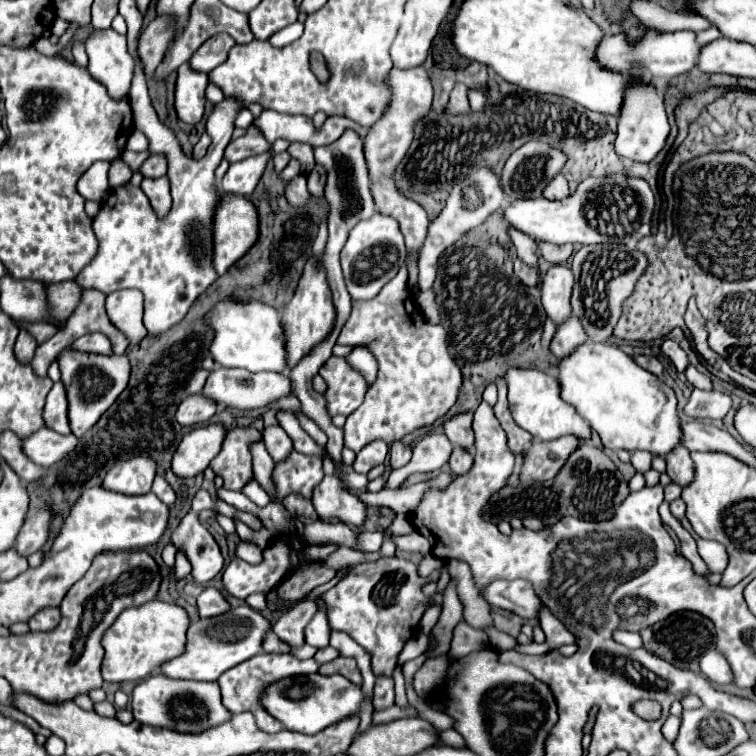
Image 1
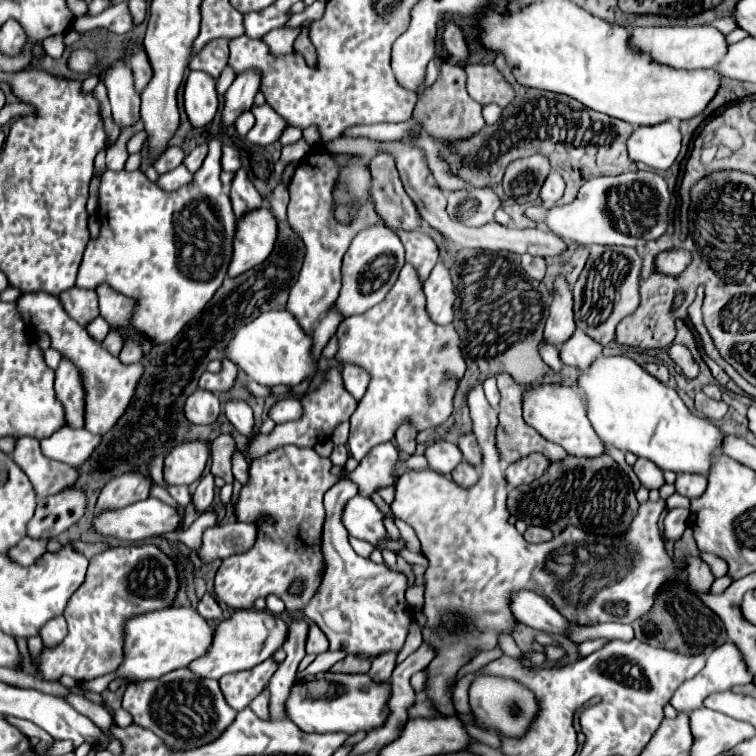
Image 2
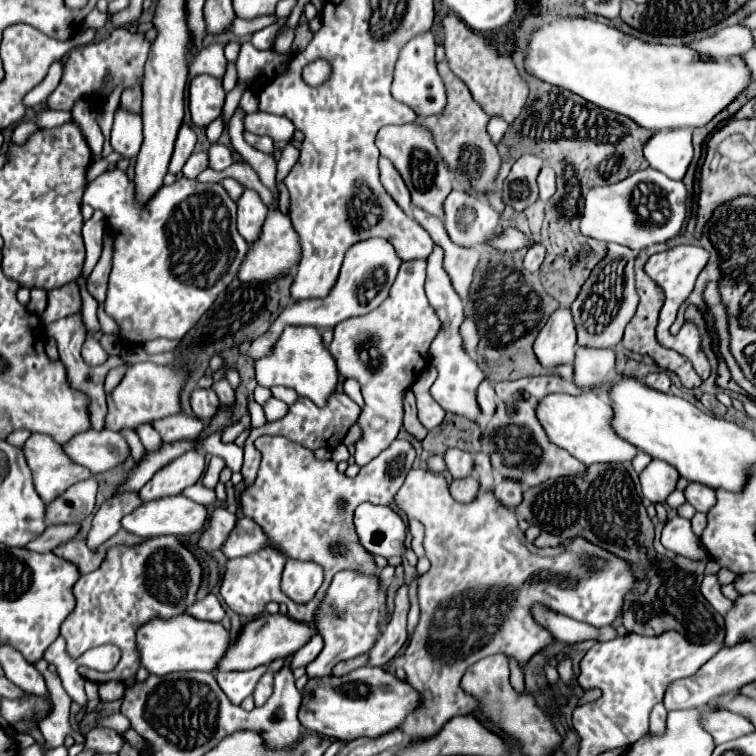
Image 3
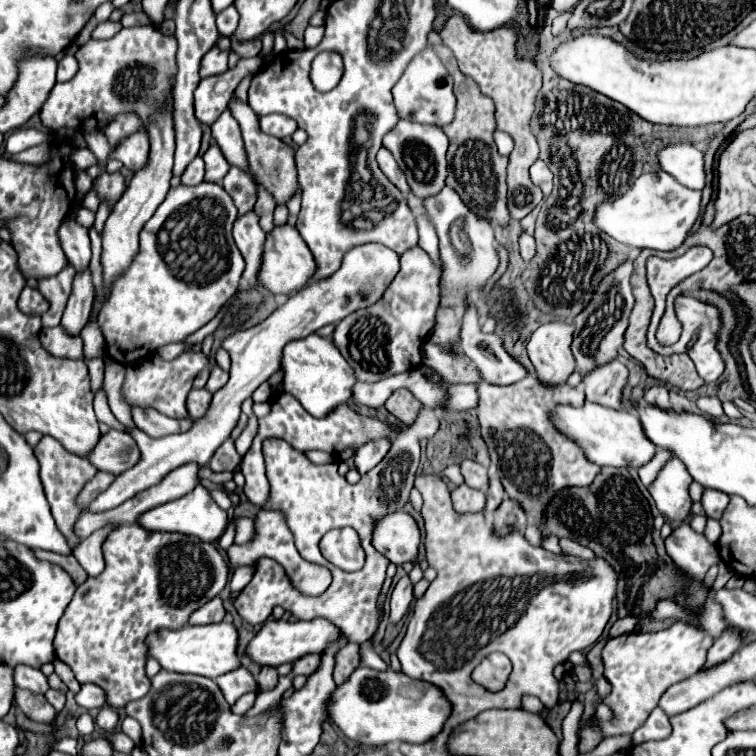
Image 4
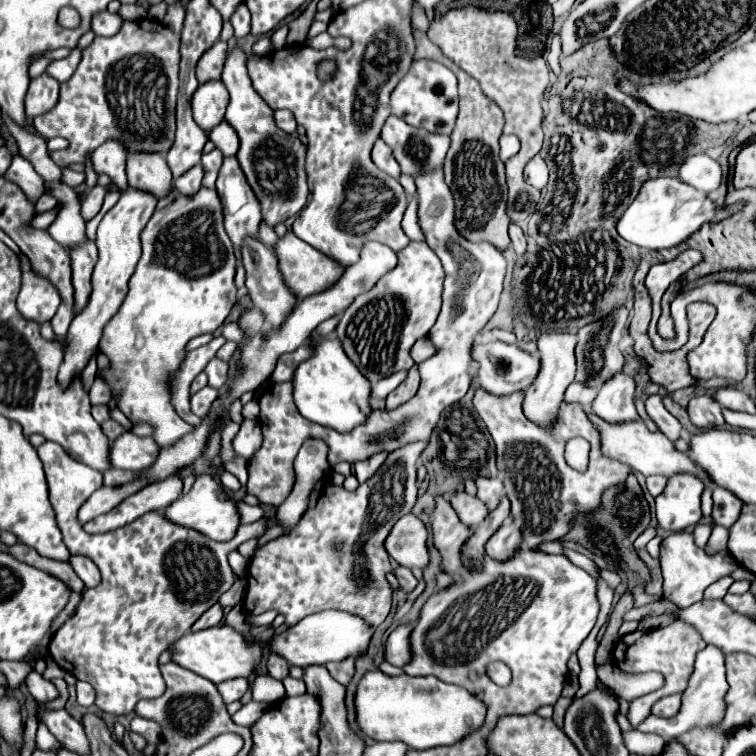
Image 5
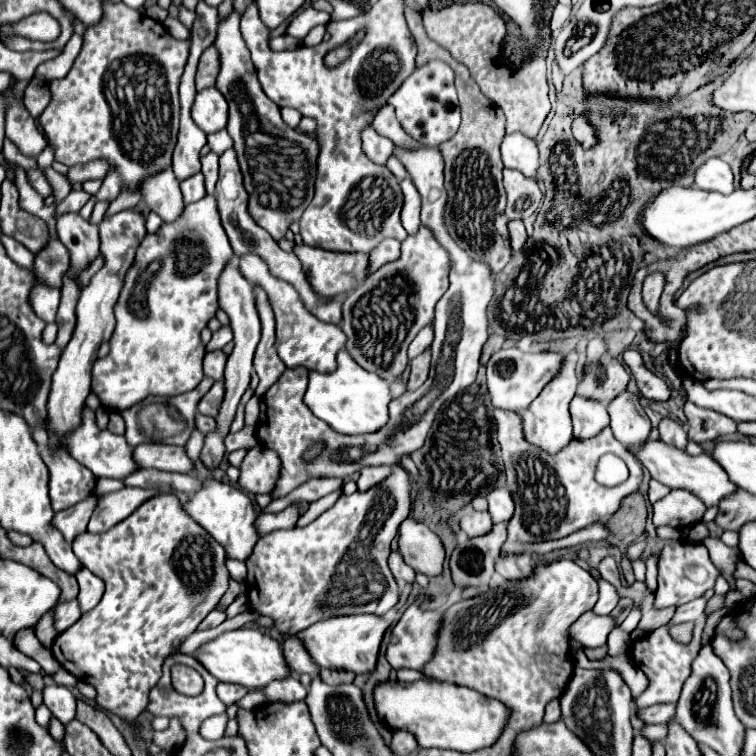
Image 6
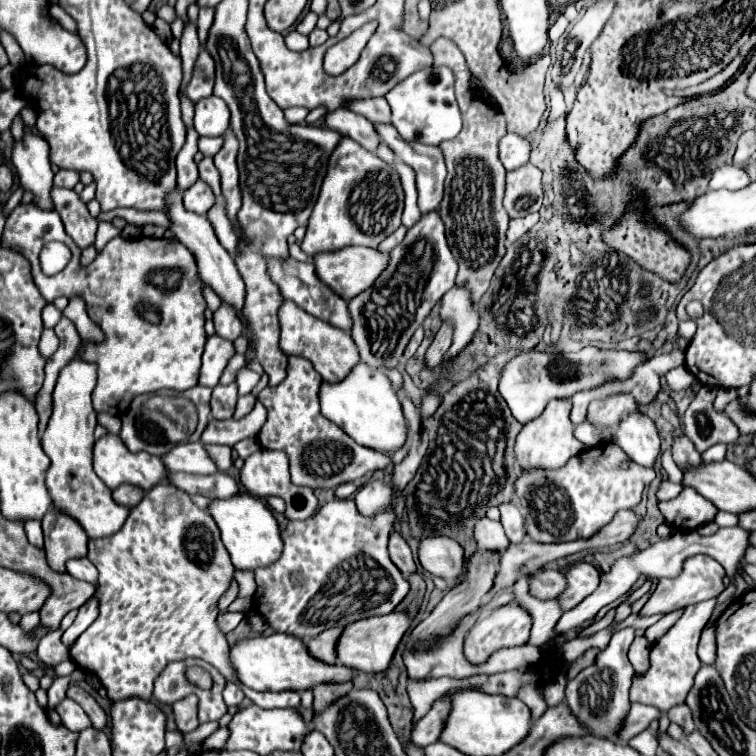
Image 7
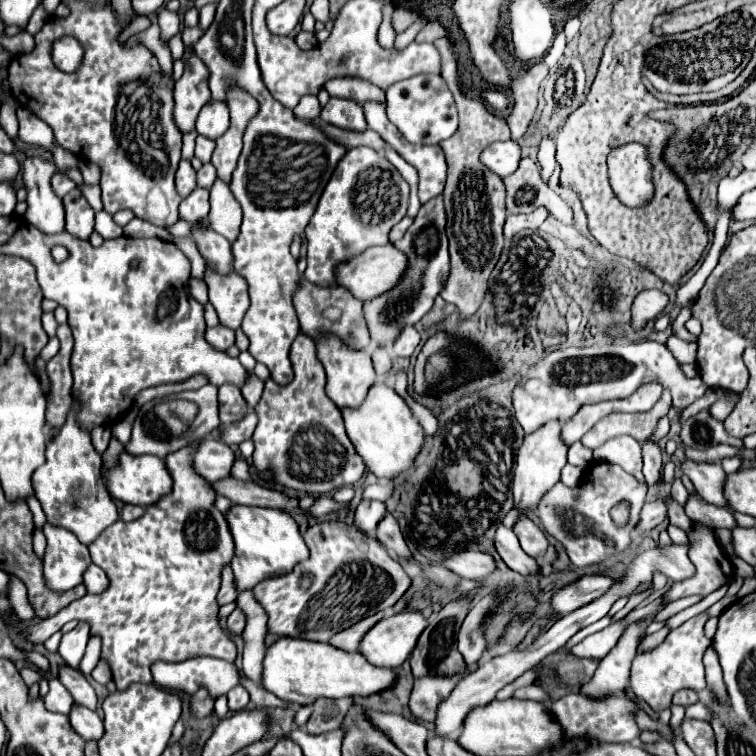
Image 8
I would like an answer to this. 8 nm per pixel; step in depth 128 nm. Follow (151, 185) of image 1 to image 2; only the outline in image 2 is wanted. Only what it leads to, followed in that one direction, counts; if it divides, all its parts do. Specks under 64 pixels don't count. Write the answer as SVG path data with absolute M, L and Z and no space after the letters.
M180 164L180 166L174 168L172 172L162 174L162 176L156 180L156 186L158 186L160 190L164 190L164 192L174 192L174 190L182 188L182 184L188 182L188 180L192 180L192 174Z

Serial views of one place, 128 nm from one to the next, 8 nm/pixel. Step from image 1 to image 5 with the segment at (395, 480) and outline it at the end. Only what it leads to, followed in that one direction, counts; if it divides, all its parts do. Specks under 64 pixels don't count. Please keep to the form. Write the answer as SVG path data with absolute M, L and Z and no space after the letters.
M478 476L476 480L476 496L488 506L488 510L496 508L496 504L500 502L500 496L502 496L502 482L498 478L484 478L484 476Z

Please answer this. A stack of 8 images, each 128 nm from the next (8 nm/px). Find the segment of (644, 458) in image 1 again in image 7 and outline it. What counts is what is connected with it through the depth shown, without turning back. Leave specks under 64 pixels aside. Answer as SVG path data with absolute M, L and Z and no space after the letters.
M684 488L676 498L668 502L658 502L658 508L666 520L676 530L696 530L698 526L712 522L718 512L716 506L694 488Z

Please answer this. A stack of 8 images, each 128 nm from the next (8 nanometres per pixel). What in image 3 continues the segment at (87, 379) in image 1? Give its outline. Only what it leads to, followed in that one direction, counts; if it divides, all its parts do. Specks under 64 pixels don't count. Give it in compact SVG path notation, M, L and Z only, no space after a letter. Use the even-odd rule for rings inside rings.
M88 334L86 340L84 340L84 344L82 344L82 358L90 366L100 366L100 364L104 364L108 360L108 354L100 346L98 338L94 338L92 334ZM152 362L134 364L126 370L126 376L120 382L120 400L106 400L108 414L104 418L104 428L120 432L124 428L134 430L138 424L154 422L180 412L180 390L184 386L184 372L180 368L158 366Z

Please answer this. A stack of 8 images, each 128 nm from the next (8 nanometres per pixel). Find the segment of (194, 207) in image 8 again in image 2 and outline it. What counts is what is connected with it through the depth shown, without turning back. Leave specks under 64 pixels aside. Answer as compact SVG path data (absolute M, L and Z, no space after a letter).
M200 144L200 146L196 146L188 156L186 156L186 160L184 160L184 166L194 174L198 168L200 168L200 164L204 162L204 158L206 158L206 154L208 154L208 146L206 144Z

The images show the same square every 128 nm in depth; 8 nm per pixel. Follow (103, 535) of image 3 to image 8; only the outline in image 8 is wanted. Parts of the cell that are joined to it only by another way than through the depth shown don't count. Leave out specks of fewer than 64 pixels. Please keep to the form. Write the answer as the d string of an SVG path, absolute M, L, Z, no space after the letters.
M78 622L78 626L74 630L70 630L68 634L62 636L58 652L68 662L68 666L78 668L78 664L80 664L80 660L84 656L84 650L86 650L88 632L90 632L88 622Z

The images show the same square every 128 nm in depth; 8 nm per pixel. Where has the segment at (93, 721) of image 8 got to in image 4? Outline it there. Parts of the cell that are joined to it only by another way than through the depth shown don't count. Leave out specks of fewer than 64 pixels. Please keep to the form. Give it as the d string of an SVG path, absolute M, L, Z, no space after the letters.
M18 664L14 668L14 684L18 688L26 688L30 692L42 692L42 694L50 688L42 670L30 668L30 666L24 666L24 664Z

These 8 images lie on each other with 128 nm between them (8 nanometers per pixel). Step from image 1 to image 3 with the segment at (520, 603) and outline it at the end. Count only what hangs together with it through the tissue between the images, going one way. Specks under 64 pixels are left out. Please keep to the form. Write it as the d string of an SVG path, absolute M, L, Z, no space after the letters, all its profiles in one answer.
M534 604L532 606L532 618L538 626L542 626L544 630L548 630L556 640L564 642L564 644L574 644L574 642L586 642L586 640L596 640L596 642L606 642L616 638L616 630L612 626L602 626L602 628L594 628L586 622L578 622L572 620L564 614L558 614L554 610L550 610L544 604Z

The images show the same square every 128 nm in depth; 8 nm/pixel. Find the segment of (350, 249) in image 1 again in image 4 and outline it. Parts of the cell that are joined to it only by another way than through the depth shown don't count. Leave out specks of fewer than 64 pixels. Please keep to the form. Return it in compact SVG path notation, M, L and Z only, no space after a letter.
M384 244L354 246L344 256L340 270L336 274L332 274L328 280L310 282L300 292L292 294L288 298L288 302L282 304L278 310L274 310L262 324L228 336L224 340L222 348L226 348L226 352L232 358L230 380L222 390L218 390L214 394L208 412L200 420L194 422L192 430L188 430L184 434L150 438L142 430L130 428L130 434L140 448L140 460L132 468L118 474L116 480L90 504L88 510L92 510L92 512L112 510L112 508L120 506L122 502L130 500L132 496L136 496L138 492L150 488L152 484L158 484L168 472L172 472L180 464L198 462L200 466L206 466L208 460L212 458L212 454L216 452L216 448L234 430L238 416L242 412L240 410L242 400L252 396L252 392L280 368L280 352L282 352L284 344L288 344L288 340L304 338L304 336L320 330L326 324L336 324L360 308L368 308L368 306L376 304L382 298L384 290L394 280L394 276L398 274L398 268L400 268L398 260L400 260L398 254Z

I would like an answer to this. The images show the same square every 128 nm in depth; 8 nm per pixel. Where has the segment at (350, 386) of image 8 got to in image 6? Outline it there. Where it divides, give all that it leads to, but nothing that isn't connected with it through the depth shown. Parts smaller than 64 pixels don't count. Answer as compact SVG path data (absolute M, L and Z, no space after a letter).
M246 254L240 258L240 272L248 282L254 286L260 286L270 300L270 306L276 316L276 350L280 360L286 364L286 368L298 368L304 366L308 370L320 370L320 372L332 372L336 368L336 352L344 348L344 332L340 326L320 322L302 302L296 288L292 288L290 282L280 280L270 274L268 264L258 254Z

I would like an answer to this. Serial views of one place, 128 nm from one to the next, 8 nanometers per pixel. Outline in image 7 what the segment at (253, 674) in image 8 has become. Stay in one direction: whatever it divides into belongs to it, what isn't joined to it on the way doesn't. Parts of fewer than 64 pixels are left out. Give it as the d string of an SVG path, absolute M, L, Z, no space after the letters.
M236 570L236 572L234 572L234 580L240 584L240 596L248 596L248 598L252 598L252 596L254 596L254 592L256 592L254 572Z

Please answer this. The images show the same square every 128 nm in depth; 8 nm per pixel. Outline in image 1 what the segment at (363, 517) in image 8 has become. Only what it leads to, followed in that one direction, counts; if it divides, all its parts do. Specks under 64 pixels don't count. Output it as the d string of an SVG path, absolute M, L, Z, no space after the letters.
M400 268L400 272L372 300L352 300L352 312L340 330L338 344L370 348L380 366L378 376L376 376L374 384L370 386L370 390L366 392L362 406L348 416L348 420L342 428L346 448L360 452L372 440L384 440L386 444L392 444L422 426L434 424L434 420L444 416L454 406L458 388L460 388L460 368L456 368L456 362L452 360L452 356L448 352L444 328L430 326L424 320L424 316L420 314L420 310L416 308L414 298L408 288L408 270L406 268Z

